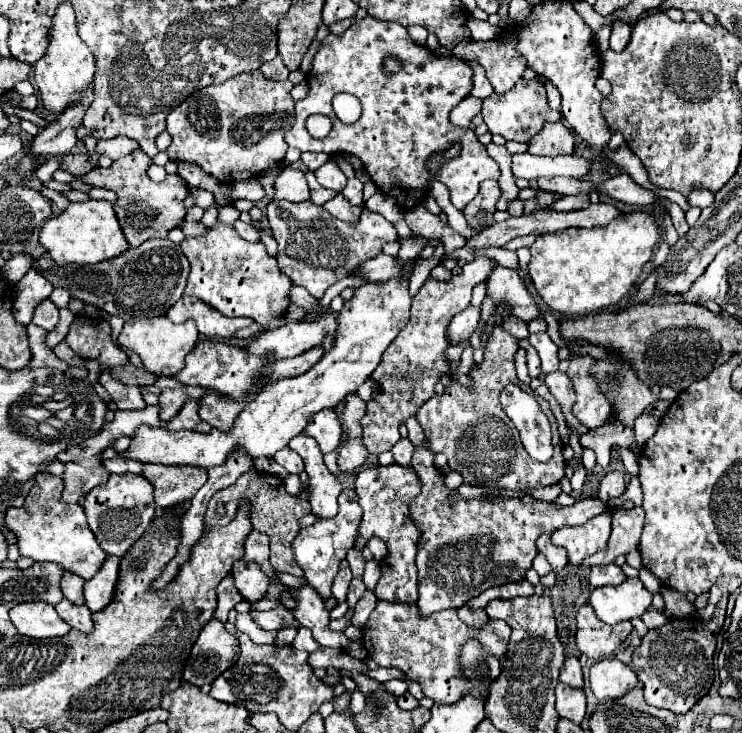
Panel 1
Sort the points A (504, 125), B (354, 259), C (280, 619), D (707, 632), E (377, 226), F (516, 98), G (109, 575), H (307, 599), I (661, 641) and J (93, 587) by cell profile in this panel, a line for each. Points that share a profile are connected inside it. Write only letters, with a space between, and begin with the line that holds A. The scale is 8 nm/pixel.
A F
B E
C
D I
G J
H

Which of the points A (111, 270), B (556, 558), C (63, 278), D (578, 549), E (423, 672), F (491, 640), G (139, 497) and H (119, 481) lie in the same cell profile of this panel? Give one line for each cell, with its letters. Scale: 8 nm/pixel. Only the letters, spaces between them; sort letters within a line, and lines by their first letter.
A C
B
D
E F
G H

